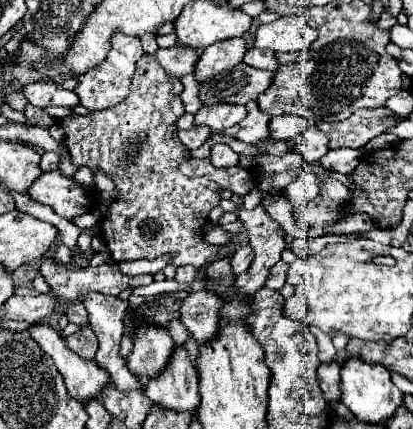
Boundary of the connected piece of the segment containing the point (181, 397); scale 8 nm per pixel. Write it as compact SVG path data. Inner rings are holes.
M175 347L169 367L147 383L145 395L165 411L195 411L199 407L199 375L185 347Z

